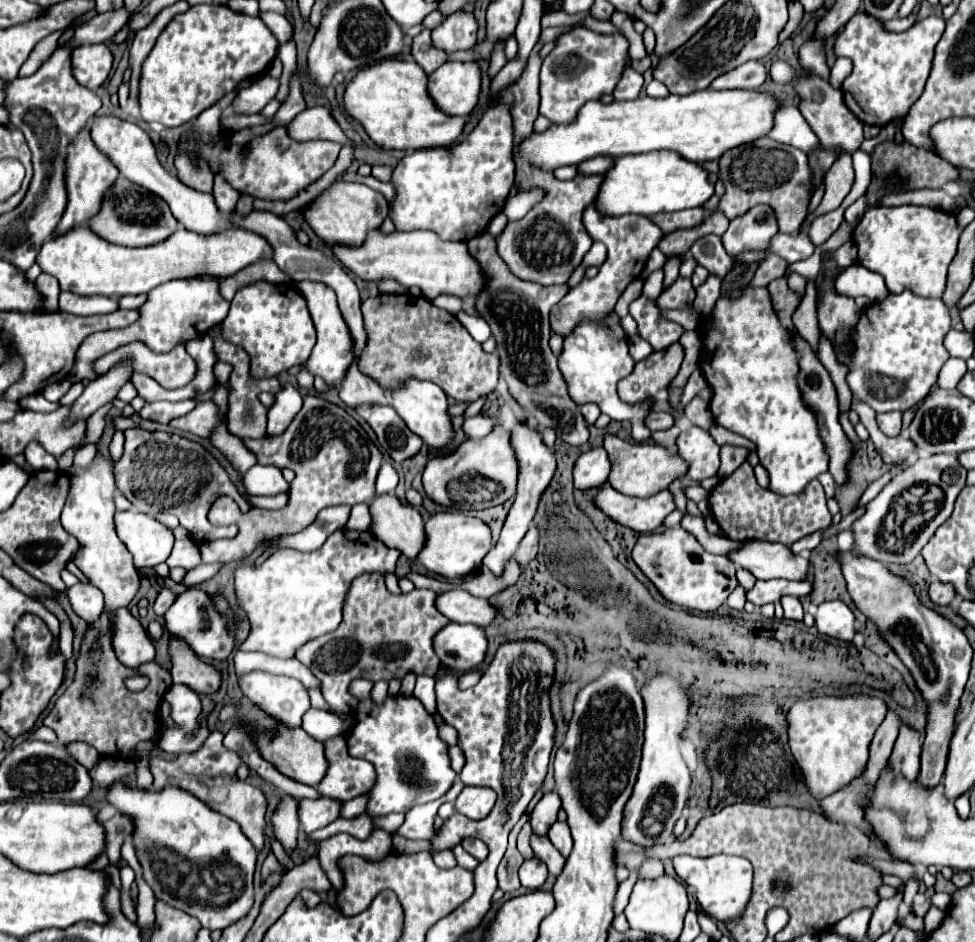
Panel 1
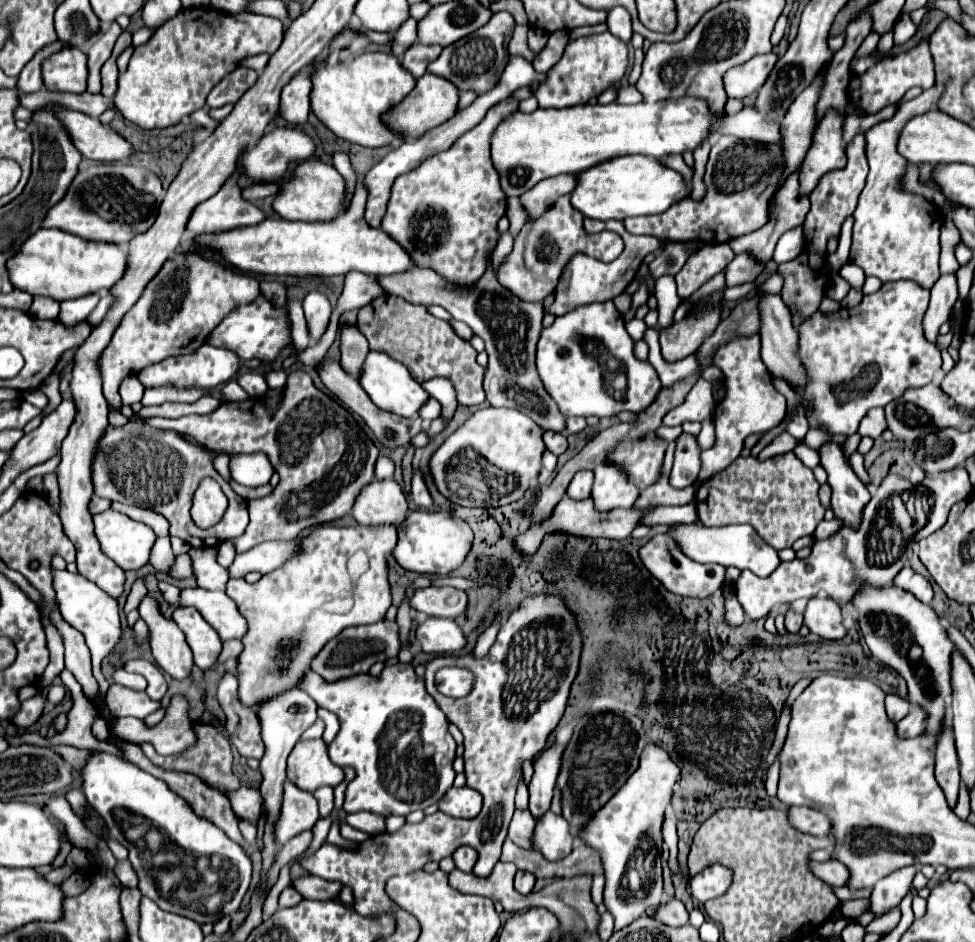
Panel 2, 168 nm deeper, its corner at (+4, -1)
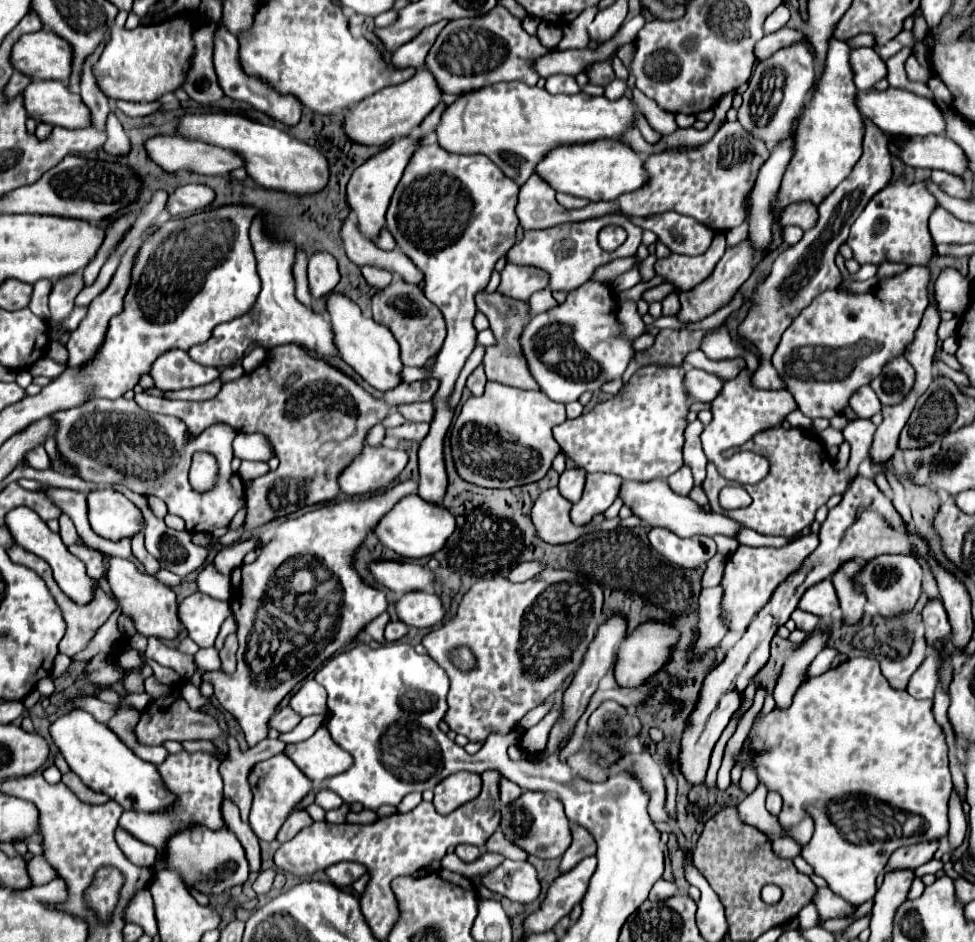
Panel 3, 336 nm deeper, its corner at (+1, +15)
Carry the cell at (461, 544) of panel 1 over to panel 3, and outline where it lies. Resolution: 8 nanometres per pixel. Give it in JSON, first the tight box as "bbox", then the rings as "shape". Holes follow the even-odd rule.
{"bbox":[374,494,454,558],"shape":[[[410,494],[398,500],[398,504],[394,504],[394,508],[386,512],[386,516],[382,516],[374,528],[374,534],[378,536],[378,540],[386,548],[394,550],[404,558],[432,556],[442,548],[442,544],[446,544],[450,532],[454,532],[454,516],[450,516],[450,512],[446,512],[444,506],[426,504],[416,494]]]}

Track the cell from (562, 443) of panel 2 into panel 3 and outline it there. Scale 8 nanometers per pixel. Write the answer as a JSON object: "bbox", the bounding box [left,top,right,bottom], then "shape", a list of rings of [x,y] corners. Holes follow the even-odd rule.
{"bbox":[554,364,690,482],"shape":[[[648,364],[640,368],[632,378],[630,384],[622,384],[620,392],[614,394],[610,400],[596,404],[594,410],[566,420],[554,426],[554,440],[560,444],[566,458],[570,458],[578,468],[584,472],[612,472],[622,476],[624,480],[638,480],[650,482],[656,478],[668,478],[670,474],[682,468],[682,446],[684,446],[684,430],[688,426],[688,410],[690,400],[684,388],[684,374],[682,366],[660,366]]]}

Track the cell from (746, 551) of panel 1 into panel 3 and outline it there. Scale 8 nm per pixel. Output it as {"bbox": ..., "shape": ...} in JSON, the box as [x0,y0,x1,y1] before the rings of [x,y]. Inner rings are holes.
{"bbox":[618,480,742,538],"shape":[[[624,480],[622,488],[618,492],[618,498],[622,500],[624,506],[628,506],[634,512],[634,516],[638,516],[648,526],[668,528],[674,534],[682,536],[682,538],[690,538],[690,536],[696,536],[696,534],[702,534],[702,536],[724,534],[724,536],[736,538],[738,530],[742,528],[734,520],[730,520],[730,518],[726,518],[722,514],[716,514],[716,512],[704,512],[704,508],[700,508],[698,504],[694,504],[690,498],[674,494],[664,480],[652,480],[652,482]]]}

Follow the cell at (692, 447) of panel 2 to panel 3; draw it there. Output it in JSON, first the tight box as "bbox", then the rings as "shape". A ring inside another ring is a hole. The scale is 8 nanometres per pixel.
{"bbox":[666,466,694,496],"shape":[[[688,466],[680,468],[680,470],[678,470],[676,474],[672,474],[666,482],[668,482],[668,486],[670,486],[676,494],[680,494],[680,496],[688,496],[690,490],[694,488],[692,474],[690,474],[690,468],[688,468]]]}

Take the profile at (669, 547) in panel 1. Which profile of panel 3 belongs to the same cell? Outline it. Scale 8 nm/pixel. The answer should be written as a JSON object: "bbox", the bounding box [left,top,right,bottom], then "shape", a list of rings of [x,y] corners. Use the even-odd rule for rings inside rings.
{"bbox":[648,528,716,568],"shape":[[[652,528],[648,538],[654,550],[658,550],[668,562],[682,568],[698,568],[716,554],[716,544],[708,536],[680,538],[666,528]]]}

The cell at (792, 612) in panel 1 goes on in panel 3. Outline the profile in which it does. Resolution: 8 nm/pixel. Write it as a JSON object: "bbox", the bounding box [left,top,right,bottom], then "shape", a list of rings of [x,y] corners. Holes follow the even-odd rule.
{"bbox":[790,610,818,634],"shape":[[[794,610],[790,618],[796,622],[796,628],[804,630],[806,634],[812,634],[816,624],[818,624],[818,618],[814,614],[808,614],[808,612],[802,612],[802,610]]]}

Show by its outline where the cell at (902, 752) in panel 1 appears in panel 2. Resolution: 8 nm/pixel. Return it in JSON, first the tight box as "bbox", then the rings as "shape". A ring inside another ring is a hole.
{"bbox":[897,708,925,738],"shape":[[[915,708],[903,720],[897,722],[897,736],[899,738],[921,736],[923,734],[923,724],[925,724],[925,716],[923,716],[923,712],[919,712],[919,708]]]}

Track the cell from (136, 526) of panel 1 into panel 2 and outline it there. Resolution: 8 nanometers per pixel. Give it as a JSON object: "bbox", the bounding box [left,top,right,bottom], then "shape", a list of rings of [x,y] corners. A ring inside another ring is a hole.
{"bbox":[93,510,157,570],"shape":[[[115,510],[95,514],[93,520],[95,534],[103,552],[123,570],[139,570],[149,564],[151,550],[157,540],[155,532],[149,526],[135,522]]]}

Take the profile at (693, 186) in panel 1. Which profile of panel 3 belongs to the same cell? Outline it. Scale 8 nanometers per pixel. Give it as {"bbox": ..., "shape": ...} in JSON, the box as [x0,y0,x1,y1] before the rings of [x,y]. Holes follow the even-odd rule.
{"bbox":[536,140,646,200],"shape":[[[594,140],[584,144],[564,144],[552,148],[536,166],[538,174],[548,186],[556,192],[564,192],[578,198],[598,200],[616,200],[624,192],[634,192],[646,184],[646,172],[642,172],[642,156],[632,152],[626,144],[618,140]]]}

